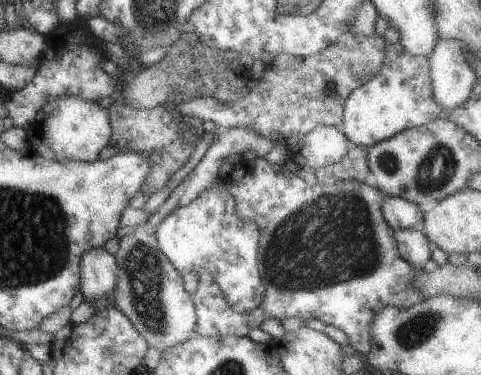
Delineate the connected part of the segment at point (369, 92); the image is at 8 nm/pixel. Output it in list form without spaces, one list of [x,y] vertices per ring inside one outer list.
[[[400,41],[386,44],[385,57],[380,68],[373,74],[369,81],[355,88],[348,95],[343,108],[343,117],[340,124],[335,127],[348,137],[350,142],[358,146],[370,148],[377,142],[386,140],[404,129],[419,127],[427,122],[443,117],[445,114],[443,106],[440,106],[433,97],[431,78],[429,75],[429,58],[412,56],[404,50]]]

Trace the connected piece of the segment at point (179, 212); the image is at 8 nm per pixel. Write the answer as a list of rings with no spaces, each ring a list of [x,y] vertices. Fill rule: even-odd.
[[[225,179],[224,184],[214,184],[186,206],[173,210],[156,229],[157,243],[182,275],[208,270],[232,310],[252,312],[265,297],[265,286],[259,273],[259,229],[252,221],[241,221],[236,216],[229,184],[229,179]]]

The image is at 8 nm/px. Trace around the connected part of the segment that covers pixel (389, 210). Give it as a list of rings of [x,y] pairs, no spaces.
[[[385,194],[381,209],[386,222],[393,229],[413,229],[423,221],[424,213],[419,206],[400,197]]]

